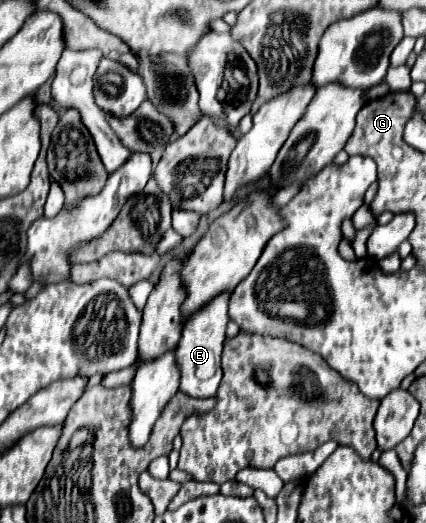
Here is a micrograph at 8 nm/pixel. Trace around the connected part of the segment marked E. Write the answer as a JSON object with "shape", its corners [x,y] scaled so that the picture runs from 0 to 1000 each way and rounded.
{"shape":[[[540,562],[507,566],[493,581],[484,581],[474,593],[451,600],[441,616],[432,620],[427,646],[413,662],[413,700],[423,711],[423,750],[451,757],[451,761],[493,761],[507,757],[516,727],[521,727],[521,704],[516,704],[516,677],[526,662],[526,635],[535,620],[535,570]]]}

